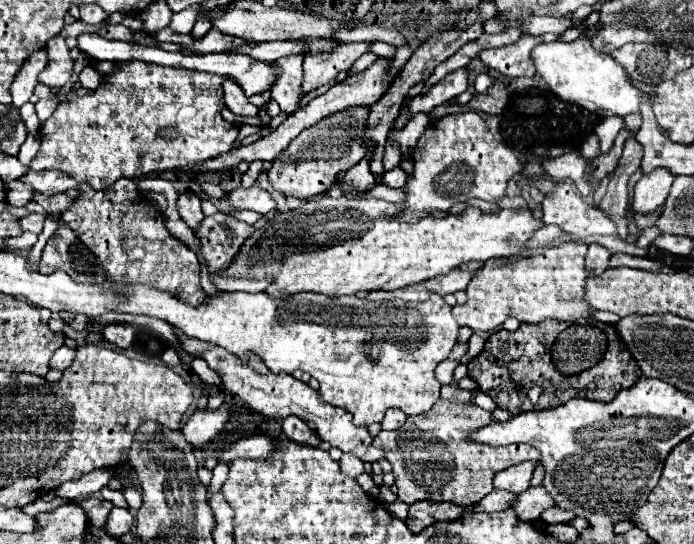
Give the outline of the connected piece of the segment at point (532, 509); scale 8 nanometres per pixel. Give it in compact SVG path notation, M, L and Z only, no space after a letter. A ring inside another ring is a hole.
M534 486L534 488L528 488L526 492L518 494L518 502L512 508L520 516L520 520L534 522L540 518L540 514L544 510L548 510L552 506L556 506L556 504L554 504L554 498L546 492L546 488Z

